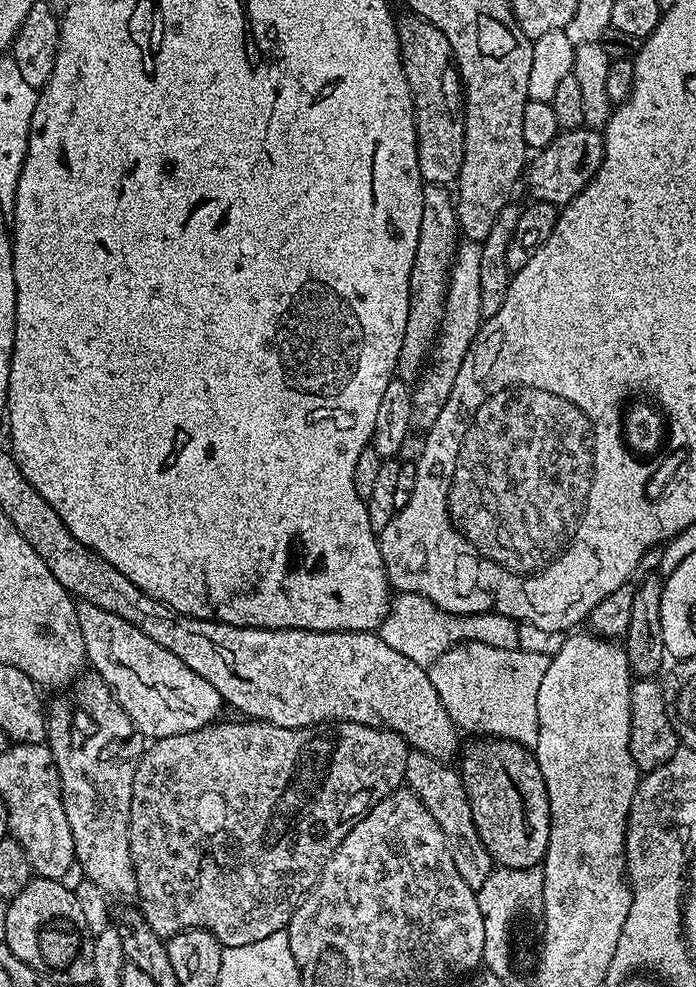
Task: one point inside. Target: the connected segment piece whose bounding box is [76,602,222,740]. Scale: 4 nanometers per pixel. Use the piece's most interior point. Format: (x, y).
(162, 696)

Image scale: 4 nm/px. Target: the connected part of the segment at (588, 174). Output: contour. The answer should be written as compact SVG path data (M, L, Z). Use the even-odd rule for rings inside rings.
M569 128L558 133L554 142L539 149L535 156L526 168L526 184L528 180L531 199L563 206L570 203L594 178L604 157L604 138L594 128ZM535 156L536 161L534 161Z

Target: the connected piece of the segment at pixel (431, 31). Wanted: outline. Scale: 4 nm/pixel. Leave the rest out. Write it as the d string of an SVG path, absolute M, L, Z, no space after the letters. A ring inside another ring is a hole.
M400 16L396 25L400 57L406 82L412 95L412 113L416 119L418 170L425 184L455 185L462 170L464 153L464 89L452 58L452 47L430 21L421 16Z

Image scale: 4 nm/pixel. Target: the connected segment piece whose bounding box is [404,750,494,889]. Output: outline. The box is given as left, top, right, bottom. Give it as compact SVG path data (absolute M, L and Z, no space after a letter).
M409 751L404 784L420 799L422 806L426 806L426 810L434 814L434 822L438 822L442 830L448 853L454 862L454 870L458 870L462 882L466 882L466 886L478 889L492 873L494 861L486 846L482 846L482 838L478 838L478 830L474 826L474 816L466 798L464 783L460 780L460 773L455 767L448 767L452 766L445 761L430 758L424 752Z

